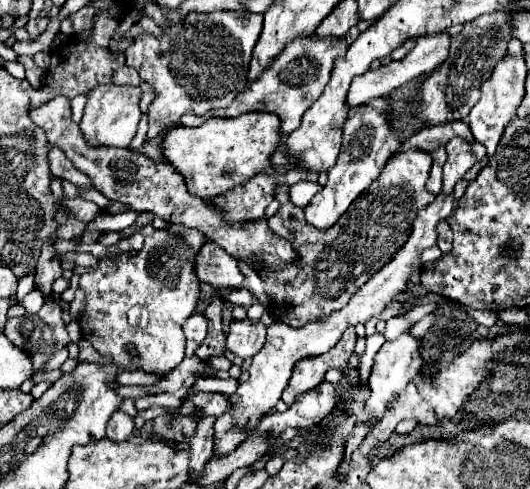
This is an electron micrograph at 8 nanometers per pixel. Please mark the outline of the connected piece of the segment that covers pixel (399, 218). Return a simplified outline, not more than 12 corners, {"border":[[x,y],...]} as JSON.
{"border":[[394,154],[328,230],[266,220],[296,262],[260,262],[278,322],[348,304],[408,240],[432,156]]}

